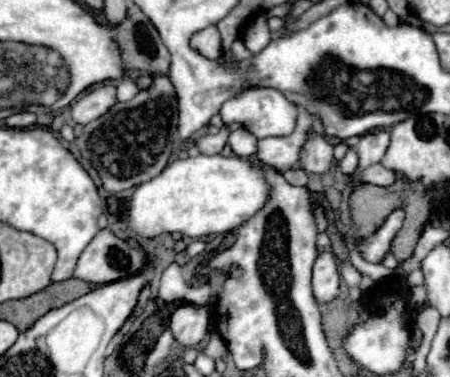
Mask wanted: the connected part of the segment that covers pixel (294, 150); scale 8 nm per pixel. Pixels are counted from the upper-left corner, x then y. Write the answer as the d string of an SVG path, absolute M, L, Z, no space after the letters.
M300 108L296 130L286 138L258 140L256 156L258 156L258 160L262 164L272 166L278 172L290 170L298 162L300 150L304 148L310 132L312 132L312 114L308 110L304 110L304 108Z

